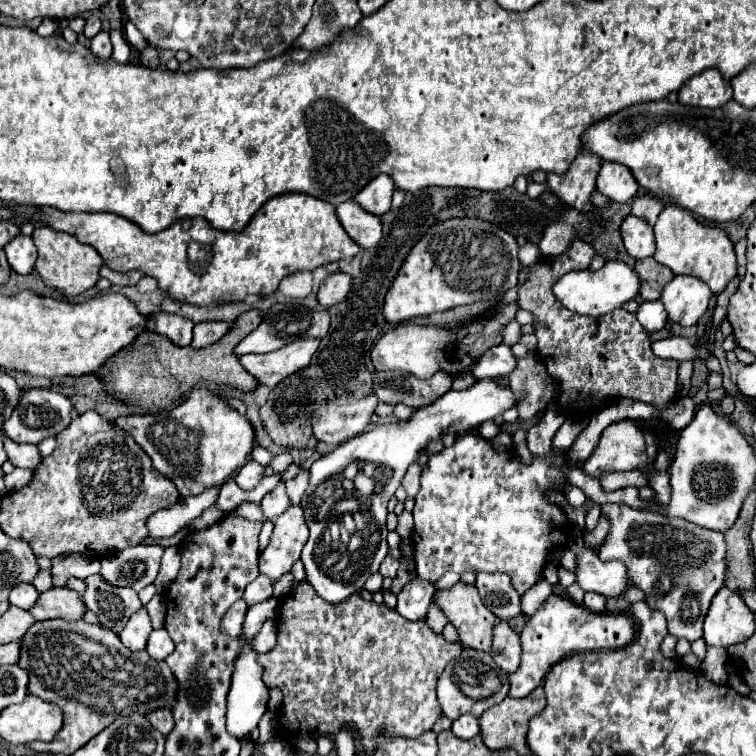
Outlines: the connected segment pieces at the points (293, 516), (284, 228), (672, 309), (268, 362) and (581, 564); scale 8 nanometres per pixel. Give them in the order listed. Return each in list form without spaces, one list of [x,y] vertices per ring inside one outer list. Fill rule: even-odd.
[[[290,506],[274,522],[274,532],[268,548],[260,552],[260,574],[278,582],[292,564],[300,560],[300,552],[308,540],[308,526],[300,506]]]
[[[282,194],[268,200],[268,204],[256,212],[256,216],[240,234],[214,230],[202,218],[182,220],[186,224],[174,222],[170,228],[158,234],[146,234],[138,228],[138,224],[106,212],[73,213],[56,210],[42,220],[56,230],[76,236],[82,244],[94,246],[104,264],[108,264],[112,270],[140,270],[146,276],[156,278],[160,290],[172,300],[192,306],[208,306],[214,300],[240,302],[248,294],[274,294],[280,280],[288,274],[348,260],[360,250],[360,246],[356,246],[354,240],[344,232],[334,206],[308,194]],[[190,242],[198,242],[202,248],[206,248],[210,254],[208,260],[196,264],[190,262],[186,252]]]
[[[674,276],[662,292],[662,302],[666,306],[668,318],[680,322],[682,326],[696,324],[708,310],[712,292],[696,276]]]
[[[298,340],[276,352],[268,354],[246,354],[240,356],[240,364],[250,372],[260,386],[274,388],[280,380],[294,374],[300,368],[310,364],[312,354],[316,352],[320,340]]]
[[[582,538],[568,540],[568,548],[576,554],[576,584],[584,592],[598,592],[606,598],[618,598],[628,588],[626,568],[620,562],[602,562]]]

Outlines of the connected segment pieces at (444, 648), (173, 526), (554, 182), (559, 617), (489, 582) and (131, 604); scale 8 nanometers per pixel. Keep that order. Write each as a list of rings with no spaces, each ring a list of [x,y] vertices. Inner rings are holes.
[[[306,580],[298,582],[292,592],[282,598],[276,626],[278,642],[270,652],[260,654],[258,662],[264,666],[264,684],[268,689],[278,686],[284,694],[278,715],[278,729],[282,738],[287,738],[287,742],[292,741],[292,745],[301,736],[334,736],[344,724],[358,726],[366,752],[372,752],[372,734],[378,730],[386,730],[390,736],[398,734],[418,738],[420,734],[432,730],[434,722],[442,714],[440,706],[436,706],[438,676],[444,672],[450,660],[456,660],[464,652],[460,642],[448,642],[442,634],[432,632],[426,620],[404,620],[386,604],[366,602],[360,598],[360,594],[350,596],[340,604],[328,604],[316,596],[314,588]]]
[[[206,492],[204,496],[196,496],[192,500],[176,502],[172,508],[158,510],[148,518],[148,536],[152,540],[172,538],[178,530],[186,528],[194,518],[198,518],[206,508],[216,502],[218,492]]]
[[[582,150],[570,164],[566,174],[548,174],[550,192],[564,204],[576,210],[590,210],[590,194],[600,170],[600,158]]]
[[[552,594],[536,614],[530,616],[526,628],[522,630],[522,662],[520,668],[510,676],[512,698],[526,698],[534,688],[538,688],[544,676],[564,656],[584,650],[604,650],[622,648],[632,642],[636,624],[624,612],[590,612],[584,606],[576,606],[572,600]]]
[[[478,572],[476,588],[486,608],[500,620],[510,620],[522,612],[522,596],[514,590],[512,580],[506,574]]]
[[[100,574],[86,578],[86,590],[82,596],[86,606],[96,612],[100,626],[110,628],[116,634],[120,632],[120,628],[124,628],[128,616],[142,608],[138,594],[132,588],[112,586]]]

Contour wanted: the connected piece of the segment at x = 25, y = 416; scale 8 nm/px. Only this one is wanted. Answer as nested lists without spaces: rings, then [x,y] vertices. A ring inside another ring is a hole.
[[[24,390],[16,412],[4,422],[4,434],[18,444],[40,444],[46,436],[56,436],[72,420],[72,402],[68,396],[54,390]]]

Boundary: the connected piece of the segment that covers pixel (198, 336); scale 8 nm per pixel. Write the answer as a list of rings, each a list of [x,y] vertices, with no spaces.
[[[200,322],[194,326],[194,340],[192,346],[194,348],[204,348],[214,344],[216,340],[220,340],[226,332],[228,332],[228,324],[226,322]]]

